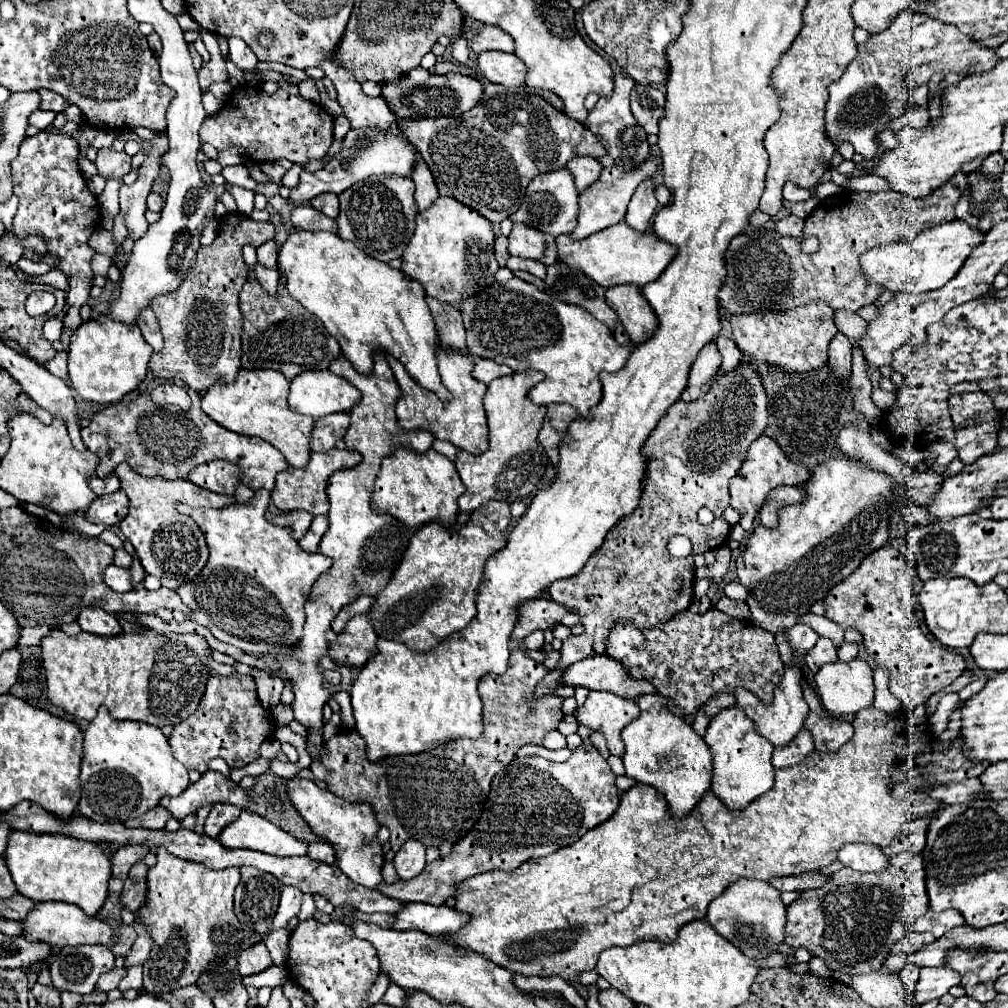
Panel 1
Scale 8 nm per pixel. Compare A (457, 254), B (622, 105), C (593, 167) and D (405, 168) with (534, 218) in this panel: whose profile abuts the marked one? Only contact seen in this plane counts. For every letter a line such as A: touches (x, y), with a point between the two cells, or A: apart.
A: apart
B: apart
C: touches (573, 177)
D: apart

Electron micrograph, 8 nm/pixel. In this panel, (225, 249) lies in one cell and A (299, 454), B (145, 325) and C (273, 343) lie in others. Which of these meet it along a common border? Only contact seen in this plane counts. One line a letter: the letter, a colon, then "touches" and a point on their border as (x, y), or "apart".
A: touches (222, 382)
B: touches (159, 329)
C: touches (242, 323)

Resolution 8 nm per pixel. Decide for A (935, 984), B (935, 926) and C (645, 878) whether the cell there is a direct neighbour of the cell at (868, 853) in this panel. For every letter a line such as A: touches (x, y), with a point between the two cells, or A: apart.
A: apart
B: apart
C: touches (856, 842)

